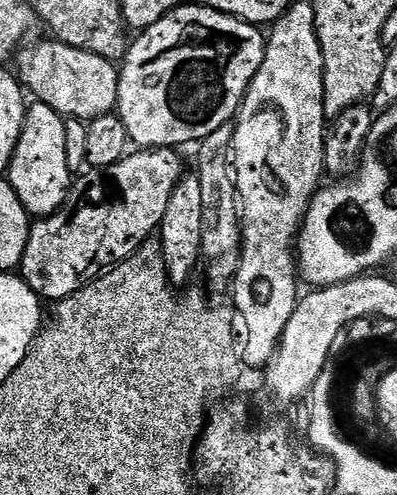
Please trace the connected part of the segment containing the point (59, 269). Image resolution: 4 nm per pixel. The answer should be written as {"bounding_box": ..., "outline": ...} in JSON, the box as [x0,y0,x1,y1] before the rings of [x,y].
{"bounding_box":[20,148,184,302],"outline":[[[172,148],[131,151],[119,164],[90,170],[73,181],[65,204],[51,216],[35,219],[20,265],[26,285],[46,302],[67,300],[115,264],[127,260],[161,229],[168,198],[184,169]]]}

